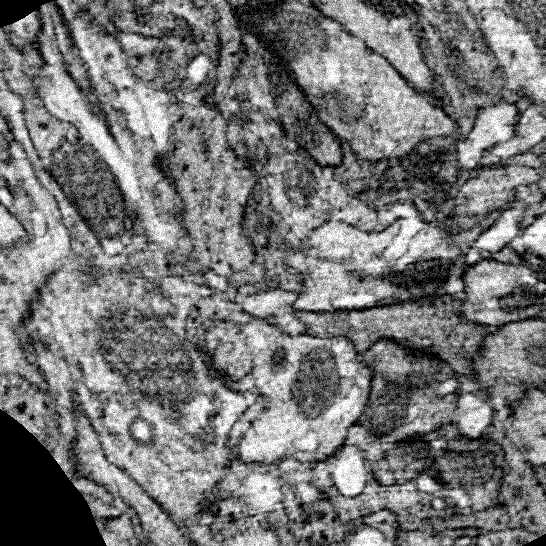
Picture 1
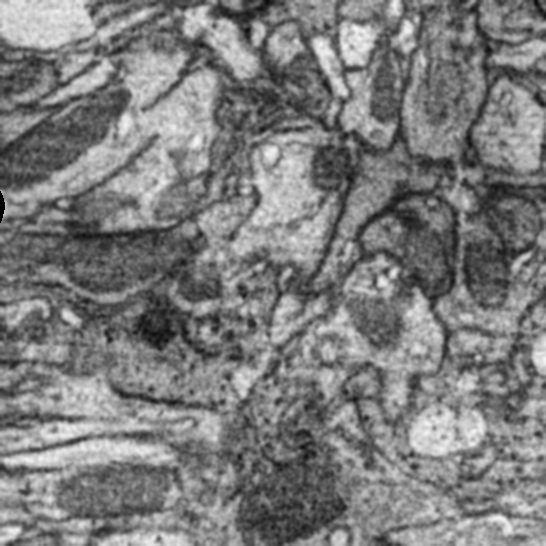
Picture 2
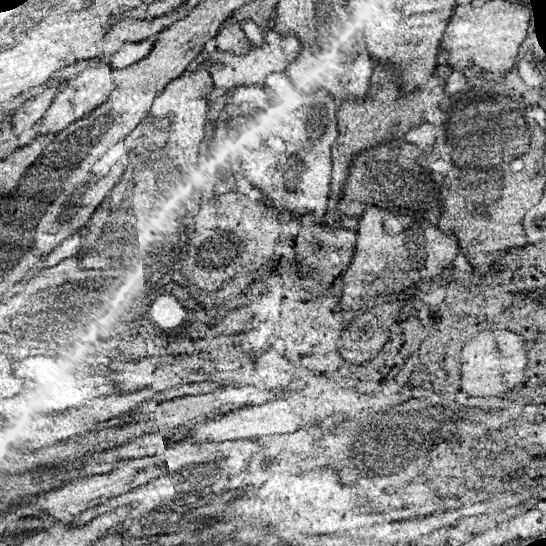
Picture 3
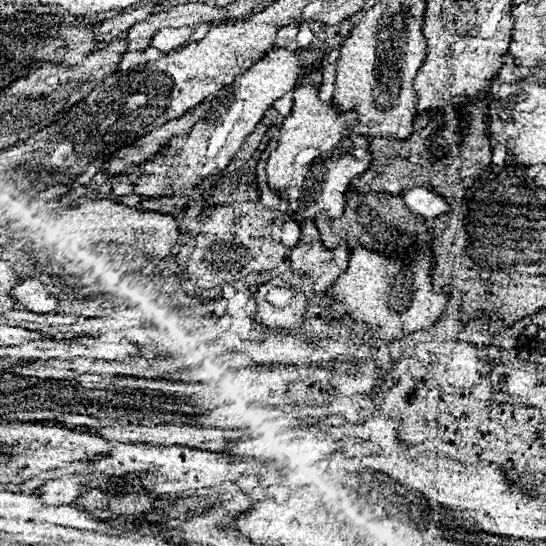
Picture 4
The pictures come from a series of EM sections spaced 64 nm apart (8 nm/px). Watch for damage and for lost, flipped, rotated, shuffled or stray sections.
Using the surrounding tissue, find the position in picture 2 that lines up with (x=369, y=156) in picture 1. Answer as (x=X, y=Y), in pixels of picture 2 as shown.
(x=196, y=170)

